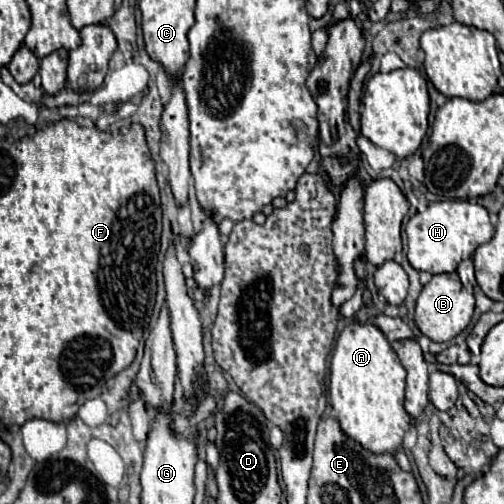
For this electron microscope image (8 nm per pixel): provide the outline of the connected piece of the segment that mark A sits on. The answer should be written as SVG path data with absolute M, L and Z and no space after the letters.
M351 321L339 333L339 337L335 341L333 355L331 355L331 365L329 365L331 407L337 411L337 419L341 423L341 429L373 453L395 453L397 449L401 449L403 435L411 429L411 419L403 407L405 375L407 373L405 373L397 353L393 351L391 343L387 341L387 337L383 335L383 331L377 325Z

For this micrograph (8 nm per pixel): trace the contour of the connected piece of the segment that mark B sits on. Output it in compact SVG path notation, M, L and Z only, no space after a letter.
M457 273L433 275L433 279L419 293L417 309L415 309L415 325L419 327L419 331L423 335L427 335L435 343L451 341L471 323L473 309L475 309L475 297L471 293L467 293L467 289L461 285Z

